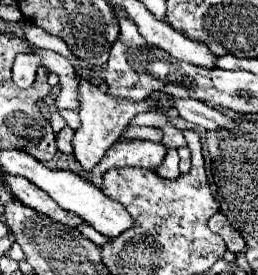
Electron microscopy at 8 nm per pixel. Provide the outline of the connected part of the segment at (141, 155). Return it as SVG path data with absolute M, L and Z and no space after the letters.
M125 140L115 142L115 148L109 148L101 162L91 172L91 184L97 188L103 188L103 176L111 168L121 166L139 166L147 170L155 170L167 154L167 148L161 142L149 142L149 140Z

